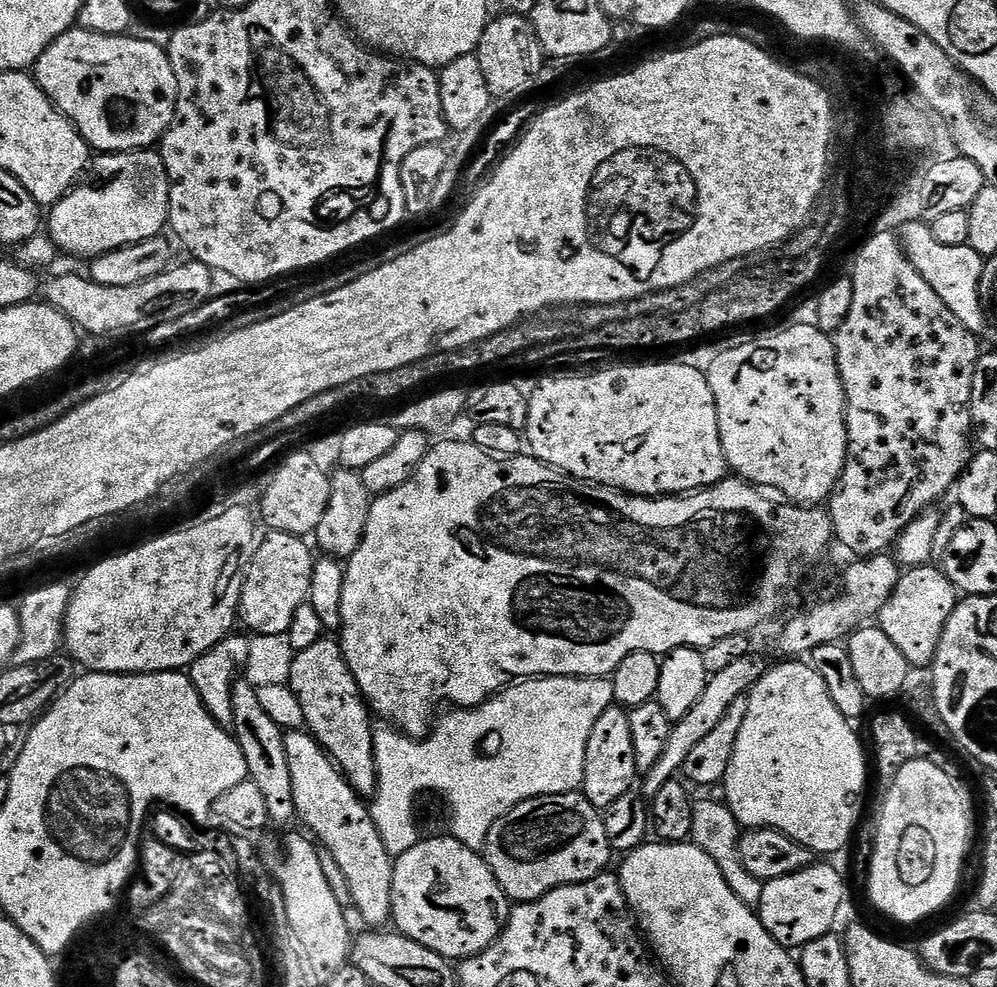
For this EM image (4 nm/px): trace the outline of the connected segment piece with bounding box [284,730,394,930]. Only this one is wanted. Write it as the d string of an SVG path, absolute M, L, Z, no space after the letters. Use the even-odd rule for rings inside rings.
M304 730L287 731L284 745L299 822L301 820L309 828L307 831L315 837L319 847L330 850L334 862L338 862L338 870L342 870L350 890L351 907L356 908L357 914L368 923L365 925L372 930L383 929L392 918L394 857L388 853L378 834L369 805L356 795L343 773L311 733Z

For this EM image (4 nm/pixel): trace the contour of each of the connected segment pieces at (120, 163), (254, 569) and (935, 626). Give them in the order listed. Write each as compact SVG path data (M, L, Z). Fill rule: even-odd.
M159 151L109 152L97 155L94 168L95 164L96 184L81 183L73 187L71 192L67 192L60 201L51 205L49 212L52 213L49 216L47 213L46 234L56 243L57 249L61 253L69 252L72 256L95 258L110 250L118 250L122 246L130 246L161 235L168 224L168 207L172 187Z
M269 531L267 535L265 540L263 537L257 543L256 553L244 574L238 613L242 624L249 628L247 631L257 636L287 633L294 610L298 610L298 606L308 599L314 563L313 549L305 537L274 531Z
M932 567L907 569L901 575L890 602L882 606L878 617L879 628L889 636L890 642L894 642L894 646L898 646L898 650L902 650L902 658L906 658L913 669L927 669L931 665L942 642L946 622L958 603L958 589L952 585L943 567Z

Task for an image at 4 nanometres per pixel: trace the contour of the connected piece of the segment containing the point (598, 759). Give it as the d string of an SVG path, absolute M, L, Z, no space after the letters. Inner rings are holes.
M619 706L608 708L594 722L594 730L590 730L590 742L586 742L586 766L582 794L596 808L606 810L618 798L633 791L638 773L635 766L634 741L630 730L630 716Z

